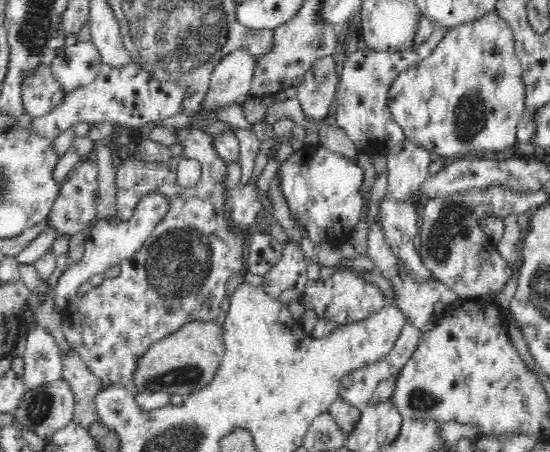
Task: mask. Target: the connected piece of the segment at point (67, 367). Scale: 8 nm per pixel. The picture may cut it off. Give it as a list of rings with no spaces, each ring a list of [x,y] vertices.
[[[70,345],[70,350],[62,352],[61,365],[62,379],[70,383],[75,397],[71,424],[89,430],[97,421],[96,396],[106,386],[89,370],[74,345]]]

